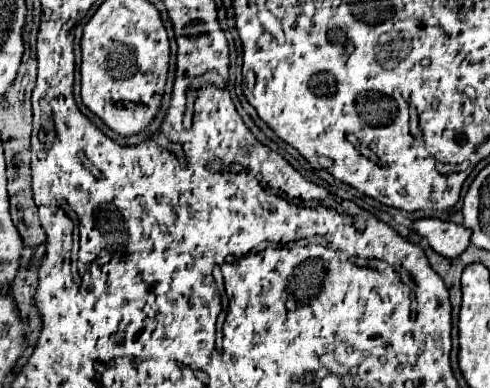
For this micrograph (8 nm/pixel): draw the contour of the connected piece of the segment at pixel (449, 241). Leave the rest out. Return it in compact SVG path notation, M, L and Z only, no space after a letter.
M435 217L417 219L413 223L413 231L425 237L429 245L445 257L459 257L467 249L471 239L471 229Z

